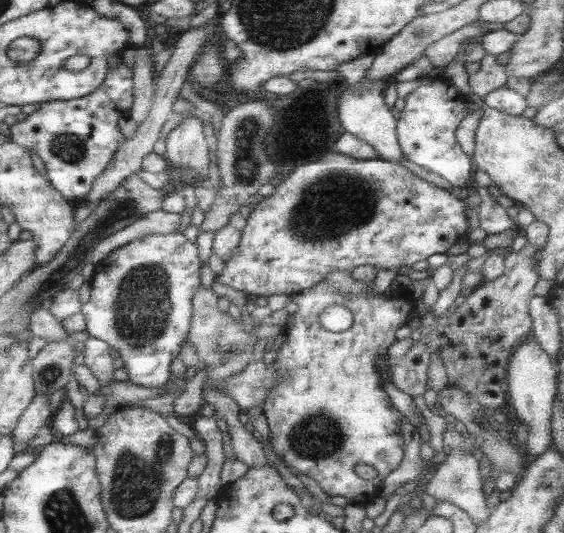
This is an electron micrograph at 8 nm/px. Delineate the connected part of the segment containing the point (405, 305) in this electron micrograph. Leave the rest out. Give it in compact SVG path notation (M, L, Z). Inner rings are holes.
M335 270L330 274L327 274L327 277L316 286L313 286L311 289L303 290L301 293L293 296L293 302L297 304L297 309L294 311L294 318L292 318L292 326L290 328L284 327L283 334L286 336L286 340L282 342L278 354L276 354L276 359L274 361L274 369L278 371L280 369L280 382L276 382L276 386L270 390L268 398L264 400L262 406L263 414L267 418L267 423L269 426L269 442L272 443L272 448L274 453L286 463L294 471L298 471L301 475L312 478L320 484L320 488L329 496L344 496L348 498L349 504L363 504L367 505L370 500L373 500L377 495L379 495L378 490L380 485L383 483L383 480L388 477L398 466L402 463L404 459L404 449L405 449L405 440L403 439L403 428L401 425L402 415L396 408L394 408L391 403L391 399L388 394L384 391L384 378L382 374L376 370L376 365L378 364L378 359L382 355L386 355L388 349L394 342L396 342L396 331L403 326L407 325L410 322L410 319L414 316L414 311L416 307L414 302L412 302L412 296L408 292L404 292L404 286L398 287L398 298L394 298L394 289L392 289L392 296L390 296L391 287L388 287L383 293L375 294L373 291L373 282L367 283L356 280L351 271ZM329 306L345 306L348 310L352 311L353 315L353 324L352 327L344 332L332 333L324 330L320 326L320 314L324 308ZM357 464L366 464L372 466L378 472L378 476L375 478L370 478L369 480L362 480L357 477L354 468Z

